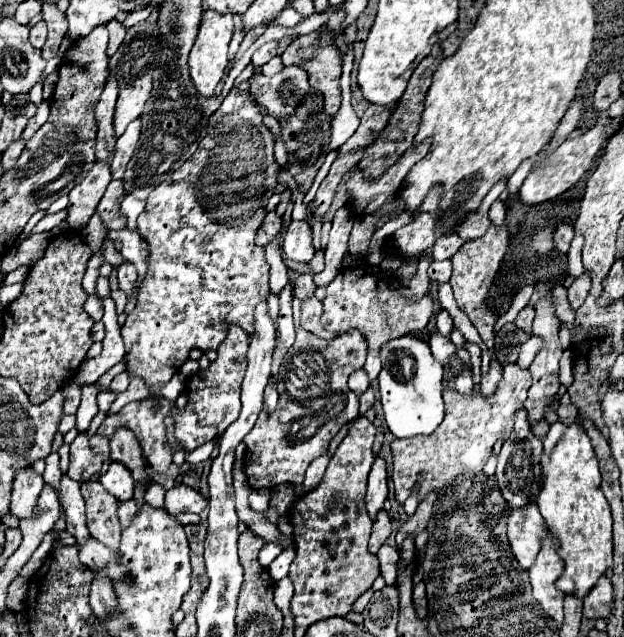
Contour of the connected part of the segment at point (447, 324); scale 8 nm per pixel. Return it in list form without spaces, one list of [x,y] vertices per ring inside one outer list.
[[[441,309],[439,313],[437,313],[437,331],[443,335],[443,337],[451,337],[451,333],[453,333],[453,319],[451,319],[451,315],[445,311],[445,309]]]

